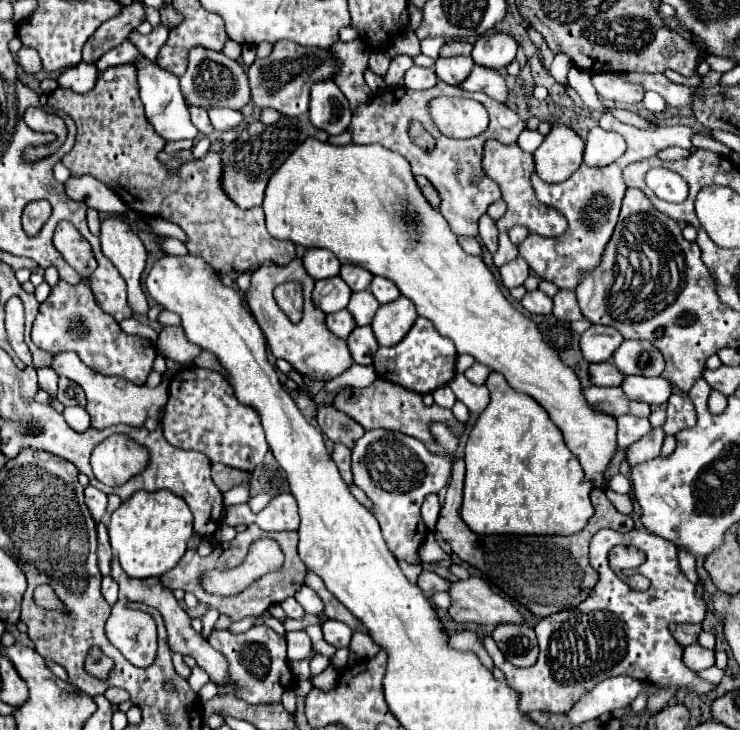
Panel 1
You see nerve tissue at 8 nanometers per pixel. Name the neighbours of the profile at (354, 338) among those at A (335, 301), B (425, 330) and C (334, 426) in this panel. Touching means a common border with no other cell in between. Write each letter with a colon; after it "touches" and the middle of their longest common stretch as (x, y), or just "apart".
A: apart
B: touches (374, 355)
C: apart

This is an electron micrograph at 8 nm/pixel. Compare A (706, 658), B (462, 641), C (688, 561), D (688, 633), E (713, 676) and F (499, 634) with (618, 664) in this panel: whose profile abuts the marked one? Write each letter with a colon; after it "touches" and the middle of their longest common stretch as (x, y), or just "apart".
A: touches (686, 665)
B: touches (487, 652)
C: touches (683, 573)
D: touches (680, 624)
E: touches (705, 680)
F: touches (509, 661)

